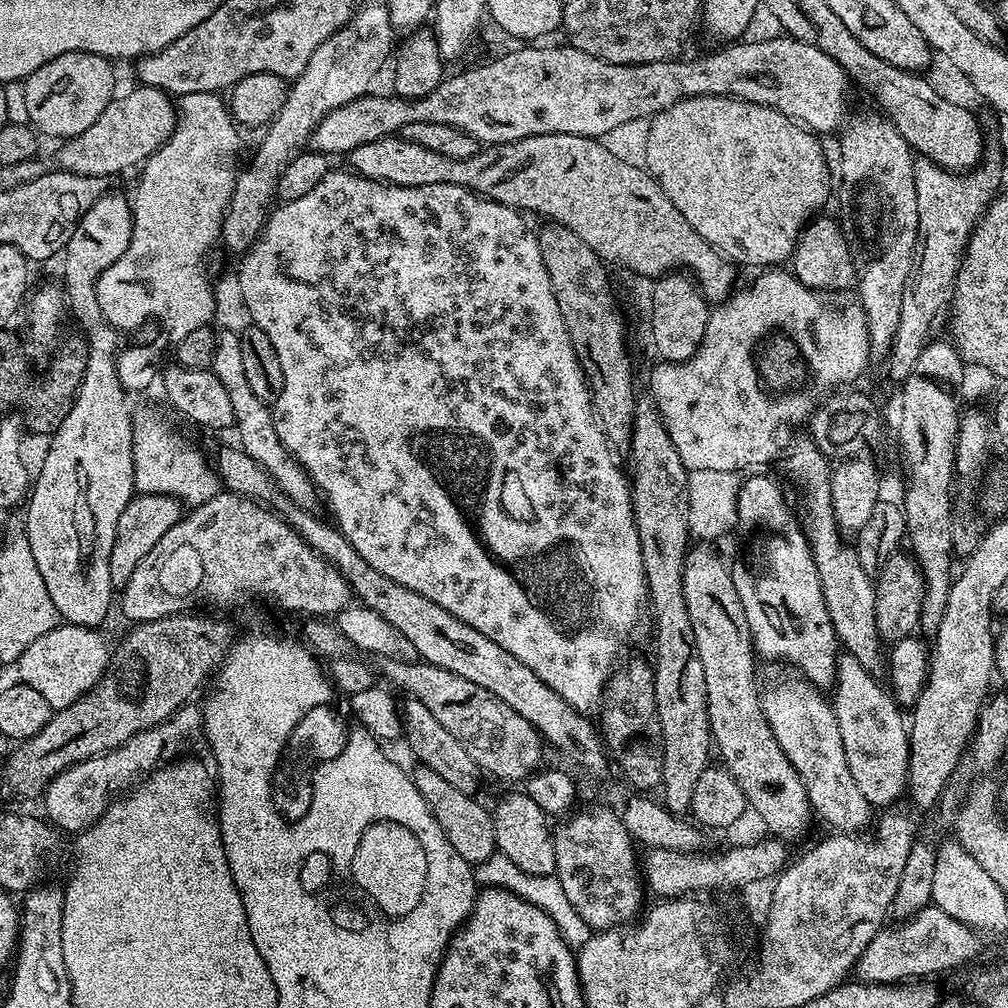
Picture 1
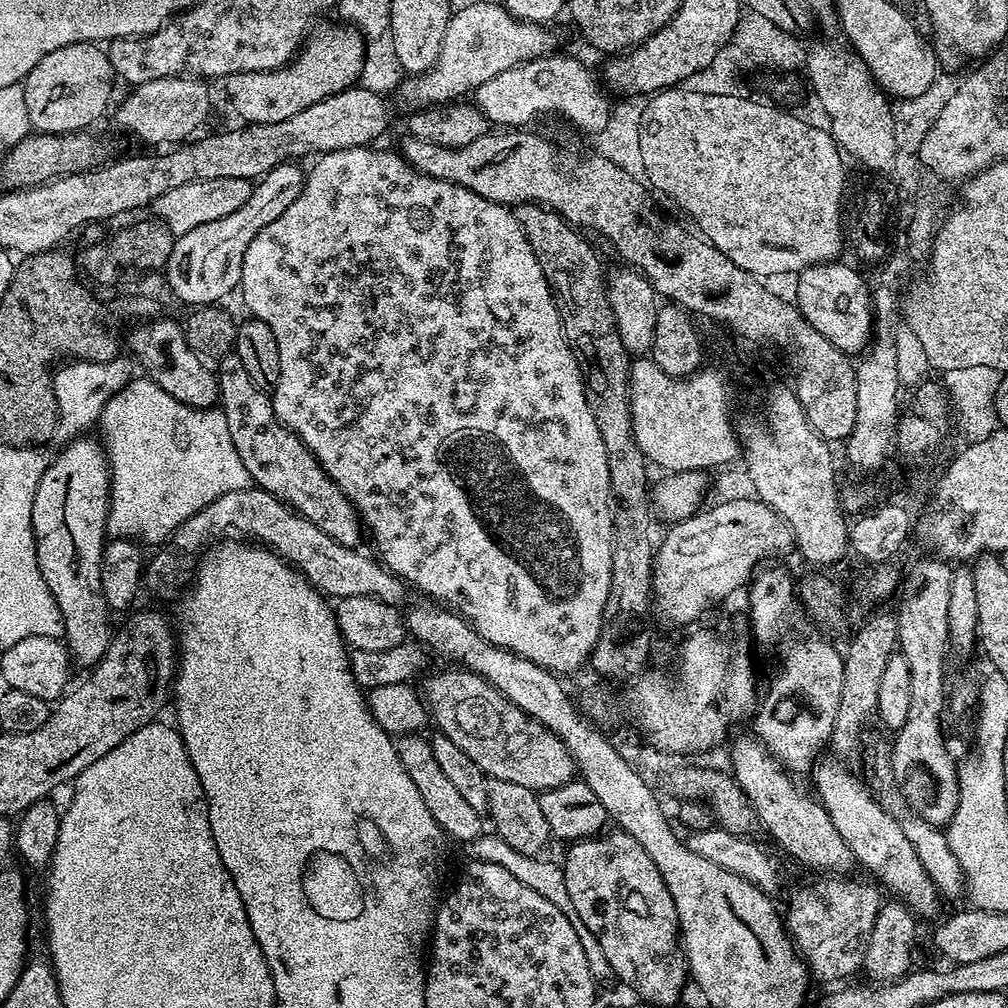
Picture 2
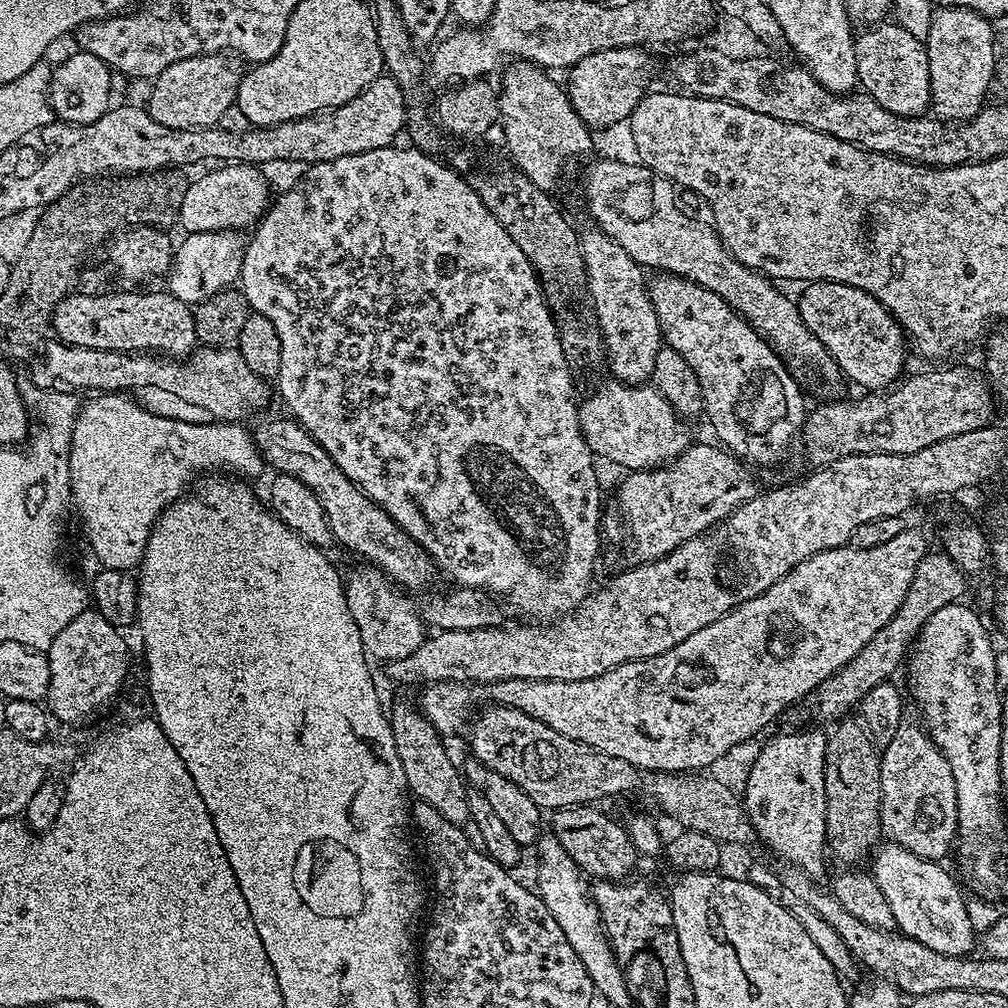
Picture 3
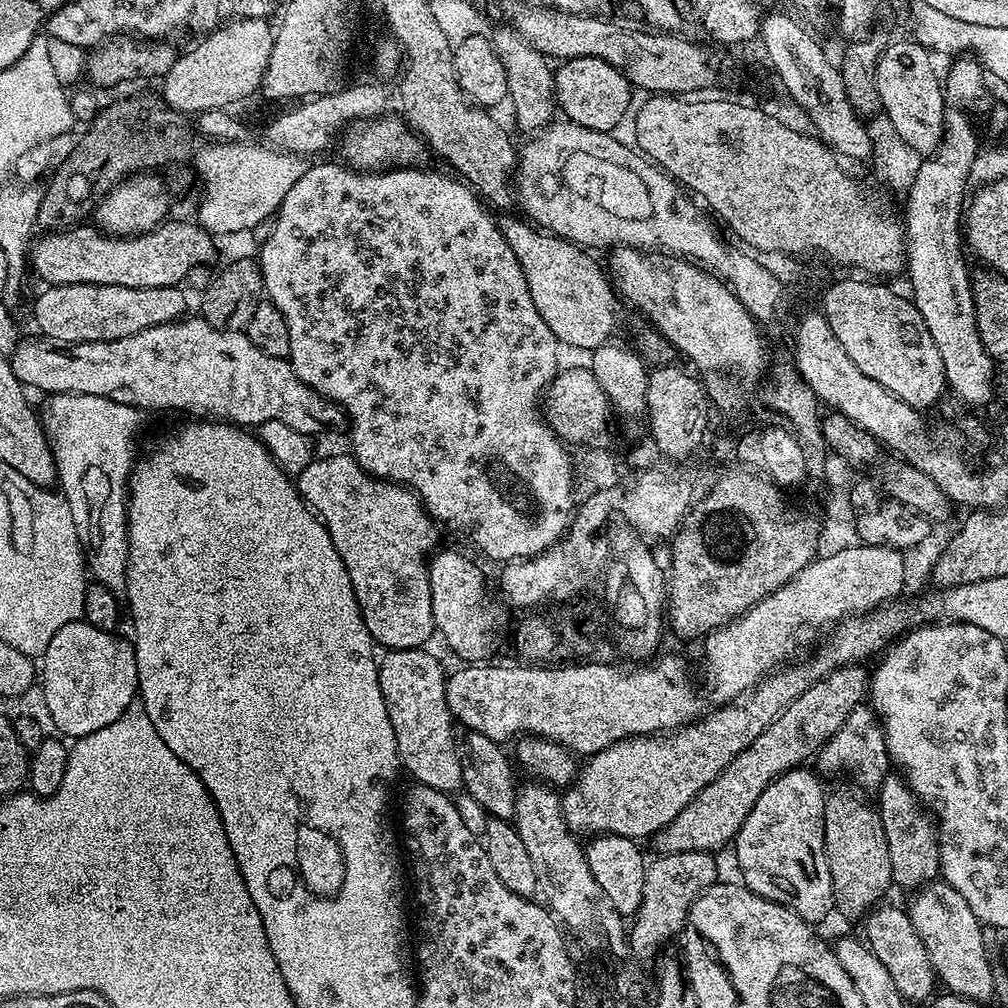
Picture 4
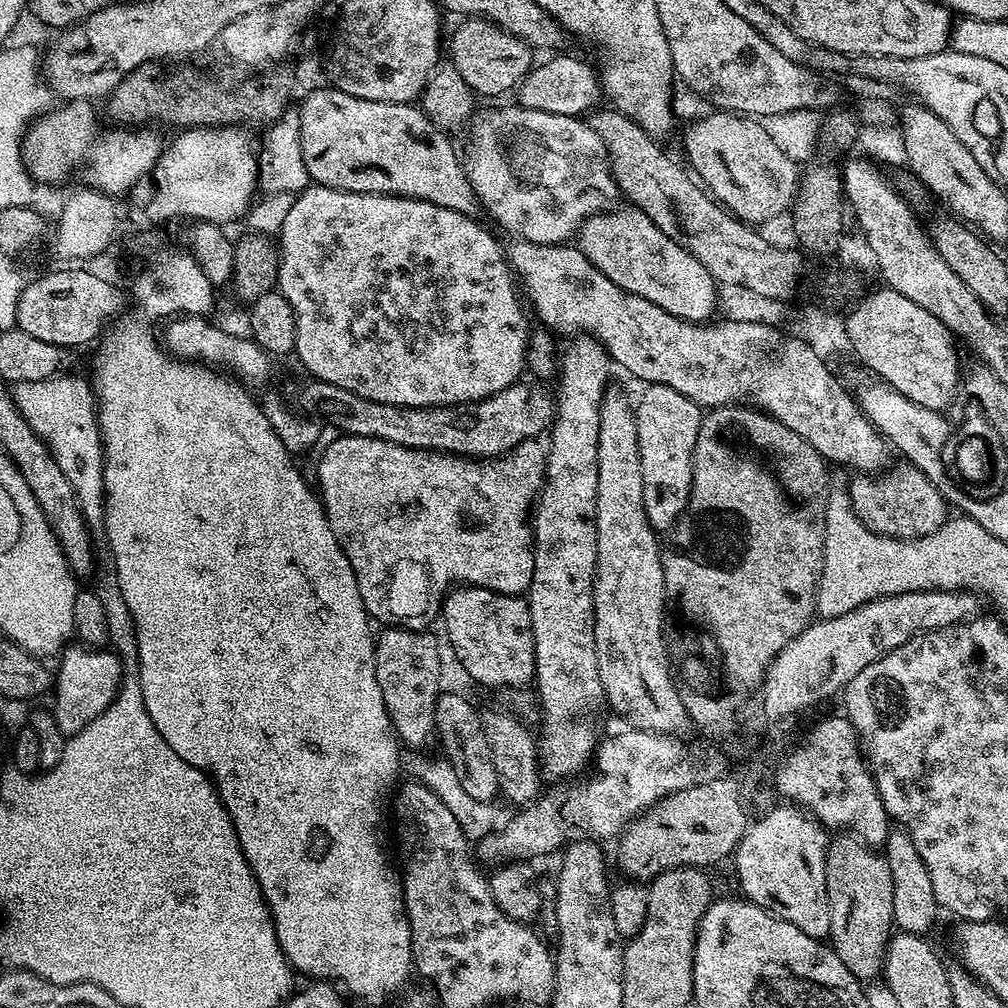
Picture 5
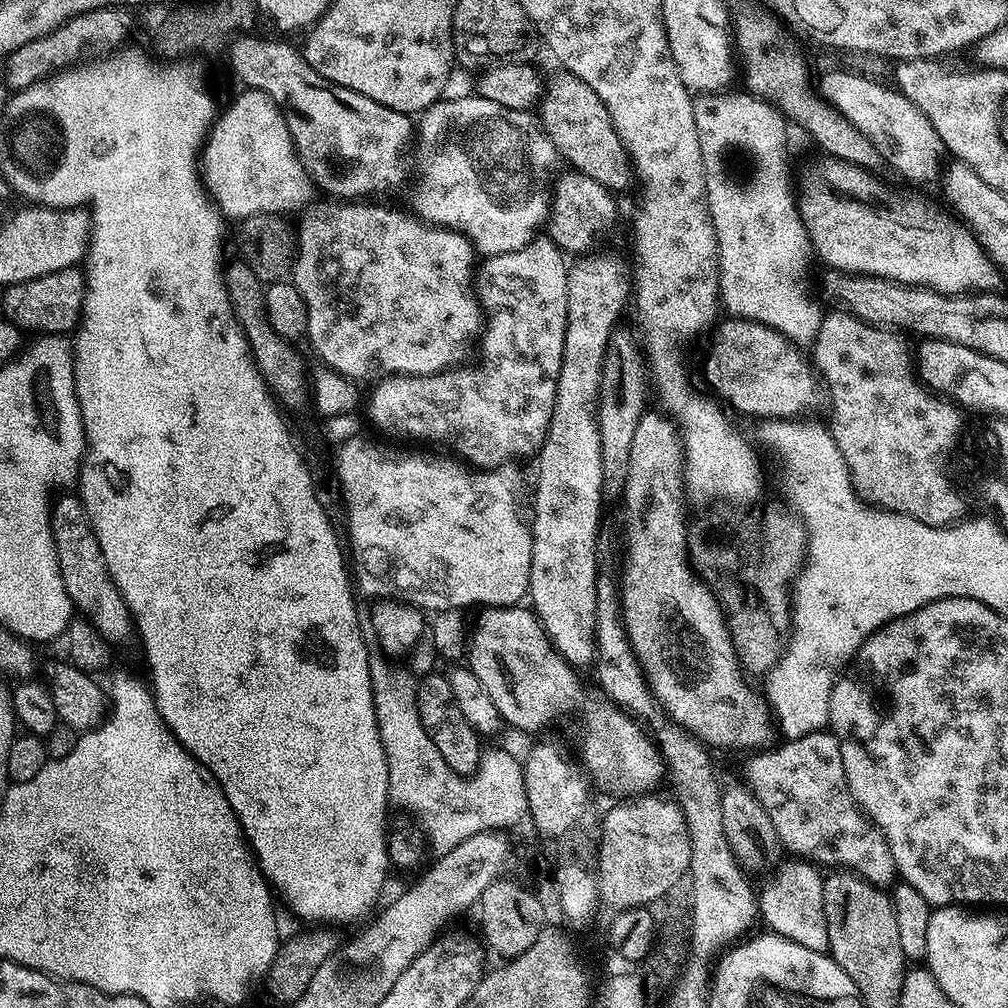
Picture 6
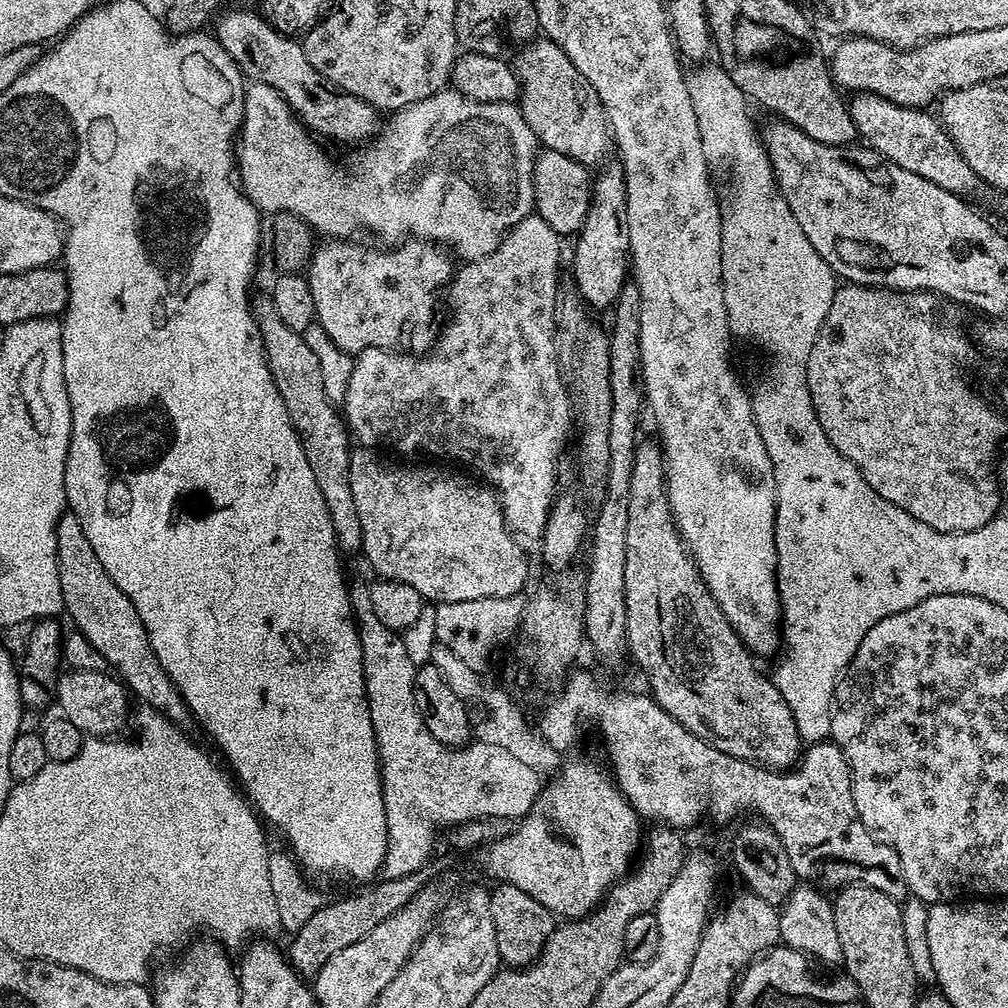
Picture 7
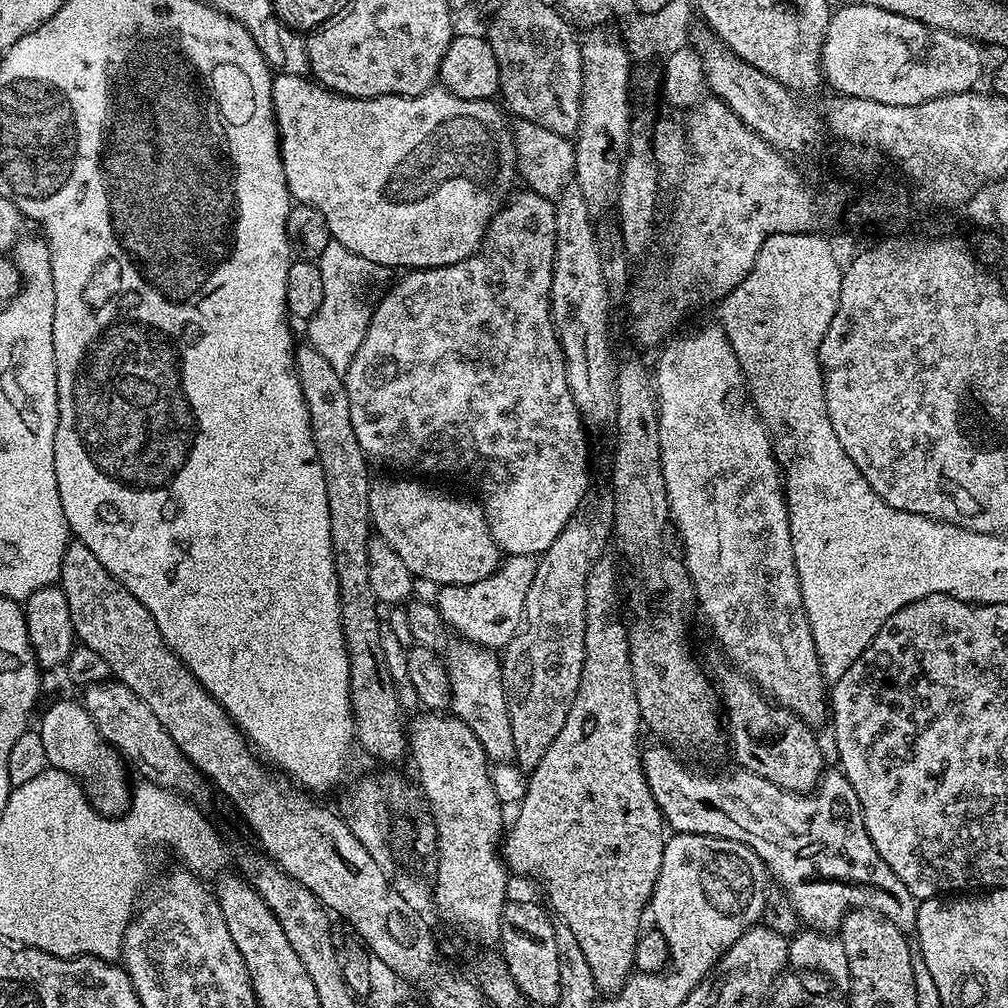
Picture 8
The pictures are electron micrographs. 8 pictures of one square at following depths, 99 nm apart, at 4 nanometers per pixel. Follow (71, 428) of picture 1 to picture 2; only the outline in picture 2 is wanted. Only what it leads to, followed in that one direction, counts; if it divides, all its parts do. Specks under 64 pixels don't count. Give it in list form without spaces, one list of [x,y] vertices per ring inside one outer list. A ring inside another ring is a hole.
[[[77,438],[71,443],[65,443],[60,448],[56,461],[45,472],[43,469],[39,473],[32,515],[38,570],[42,570],[42,578],[46,578],[46,586],[50,586],[58,602],[58,610],[62,610],[63,639],[67,643],[71,659],[79,667],[81,664],[84,670],[91,669],[103,658],[114,635],[114,624],[108,621],[110,609],[102,592],[102,554],[108,536],[107,516],[112,475],[101,441],[86,439]]]

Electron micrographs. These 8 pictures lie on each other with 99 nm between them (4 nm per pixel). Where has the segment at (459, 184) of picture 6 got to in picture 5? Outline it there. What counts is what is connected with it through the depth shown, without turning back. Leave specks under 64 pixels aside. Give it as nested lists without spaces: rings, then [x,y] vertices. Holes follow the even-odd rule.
[[[515,107],[488,108],[473,115],[470,121],[472,145],[463,161],[470,186],[474,186],[481,209],[489,212],[506,231],[512,232],[508,234],[513,237],[539,244],[571,241],[584,221],[598,212],[609,211],[617,203],[618,187],[608,162],[608,147],[593,130],[591,123],[579,116]]]

